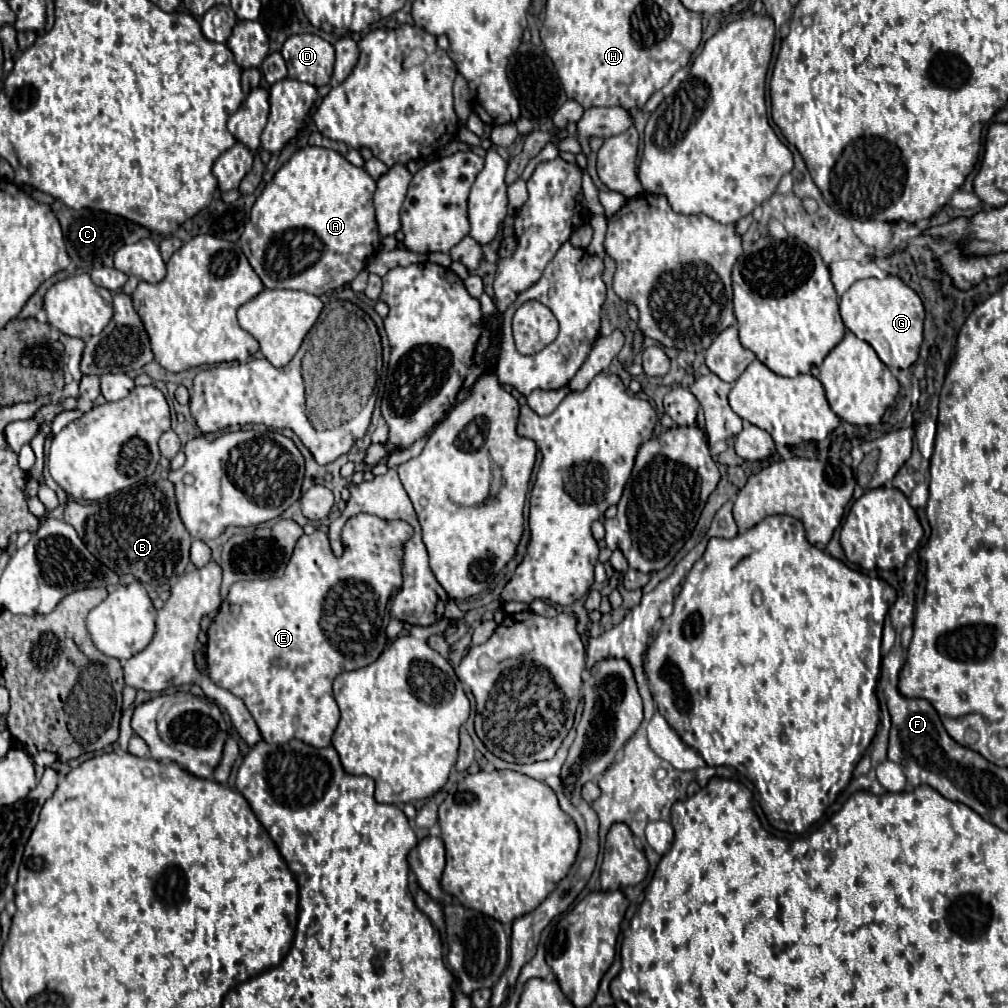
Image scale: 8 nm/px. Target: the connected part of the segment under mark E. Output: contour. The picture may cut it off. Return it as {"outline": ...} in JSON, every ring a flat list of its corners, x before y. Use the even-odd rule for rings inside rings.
{"outline":[[357,514,353,516,349,522,355,522,355,530,347,530,345,532,345,552,341,558,337,558,333,552,331,552,331,546,329,546,329,538,323,530,315,530,311,536,301,536,297,546,295,546,295,552,287,564,287,570,281,578,269,578,269,580,241,580,241,582,235,582,231,588,229,588,229,596,227,600,221,604,219,608,219,614,217,618,211,622,209,630,207,630,207,650,205,650,205,658,207,658,207,674,209,678,229,690,231,694,235,694,237,698,241,698,247,706,247,710,251,712,251,716,255,718,255,724,263,736,265,742,273,744,273,746,279,746,279,744,285,744,293,738,313,746,313,748,325,748,331,744,331,738,333,738,333,732,337,728,337,722,339,722,339,708,333,700,333,680,345,670,345,672,351,672,351,670,359,670,359,668,365,668,369,664,373,664,385,650,387,646,387,636,385,636,385,628,389,624,389,612,387,612,387,604,389,604,389,598,393,598,397,594,397,590,401,588,401,544,405,540,411,538,413,530,407,522,385,522,385,520,379,520,377,516,371,516,371,514]]}

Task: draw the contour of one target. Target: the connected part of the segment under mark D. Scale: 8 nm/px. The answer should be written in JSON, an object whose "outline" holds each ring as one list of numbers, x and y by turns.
{"outline":[[299,34,291,36,281,50,287,68,289,78,313,84,313,86,325,86,331,82,333,72,333,46,315,36,315,34]]}

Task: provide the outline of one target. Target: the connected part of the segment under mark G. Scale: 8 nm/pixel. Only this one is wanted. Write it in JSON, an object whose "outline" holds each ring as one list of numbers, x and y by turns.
{"outline":[[887,276,883,280,865,278,857,280,839,302,841,318,845,326,867,344,873,346,877,356,889,368,909,368,919,358,923,342,925,308,913,288,909,288,899,276]]}

